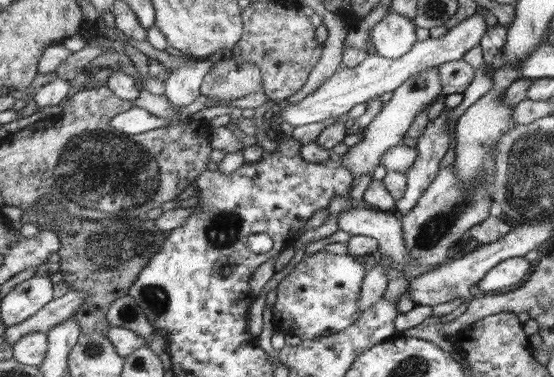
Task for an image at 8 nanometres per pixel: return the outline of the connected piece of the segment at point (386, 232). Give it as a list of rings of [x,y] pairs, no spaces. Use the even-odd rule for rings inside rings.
[[[367,206],[352,208],[338,216],[338,227],[351,236],[368,236],[379,241],[379,251],[389,255],[395,262],[415,266],[409,249],[405,246],[401,218],[386,210]]]

